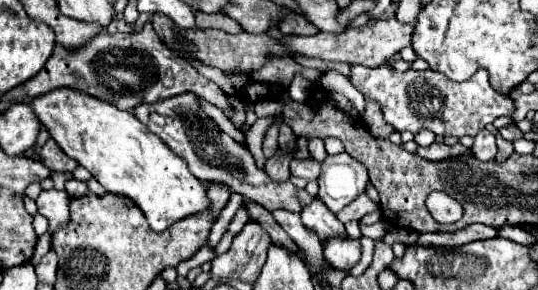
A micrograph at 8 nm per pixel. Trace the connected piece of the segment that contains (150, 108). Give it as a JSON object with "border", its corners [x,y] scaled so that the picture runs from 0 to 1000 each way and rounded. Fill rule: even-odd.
{"border":[[[340,321],[340,328],[325,328],[314,334],[307,348],[292,348],[292,355],[266,355],[258,369],[251,369],[251,403],[270,424],[288,466],[296,466],[333,541],[340,541],[355,583],[355,597],[374,617],[377,631],[411,631],[422,638],[433,666],[452,672],[463,693],[474,693],[481,707],[489,707],[496,728],[511,728],[511,721],[530,721],[545,734],[559,734],[563,717],[582,693],[586,679],[572,669],[567,652],[554,652],[541,624],[507,631],[504,617],[496,617],[493,603],[478,603],[478,569],[470,534],[444,500],[441,486],[433,486],[426,466],[418,466],[403,424],[396,410],[388,410],[377,383],[370,383],[366,341],[359,321]],[[281,390],[296,390],[307,403],[307,431],[303,438],[288,438],[277,410]]]}

